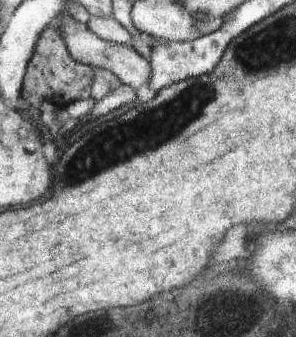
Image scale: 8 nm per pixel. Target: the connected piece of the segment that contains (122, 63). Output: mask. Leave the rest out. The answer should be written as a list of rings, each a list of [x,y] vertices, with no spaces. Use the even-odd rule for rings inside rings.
[[[67,16],[60,25],[62,36],[69,48],[70,53],[78,62],[109,70],[121,79],[121,81],[133,89],[139,89],[143,85],[148,85],[152,72],[152,65],[147,59],[143,59],[132,46],[116,44],[101,39],[83,20],[76,21]]]

